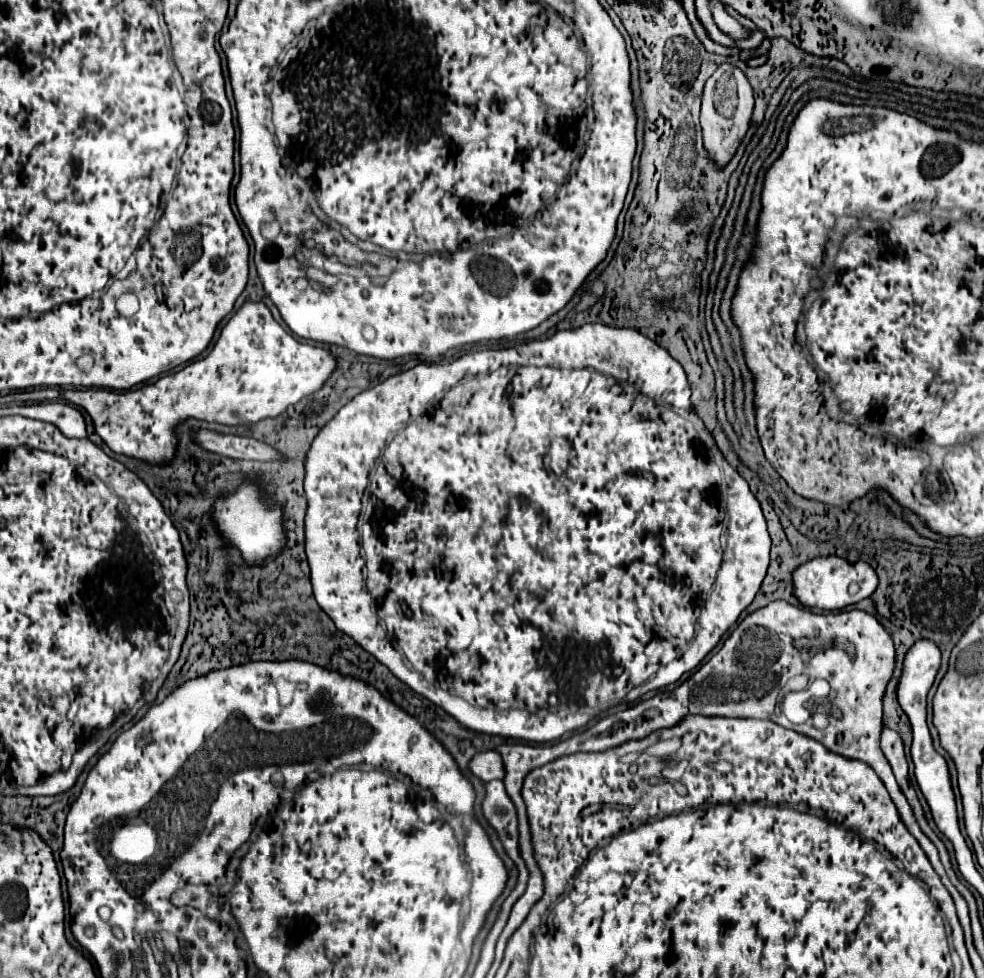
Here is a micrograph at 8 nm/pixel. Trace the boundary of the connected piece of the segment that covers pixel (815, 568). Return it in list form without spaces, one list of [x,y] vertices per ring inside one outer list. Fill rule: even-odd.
[[[820,556],[812,558],[806,564],[798,566],[792,574],[794,596],[802,606],[820,608],[820,610],[844,610],[850,604],[856,604],[868,598],[878,586],[878,576],[866,562],[848,562],[838,556]]]

